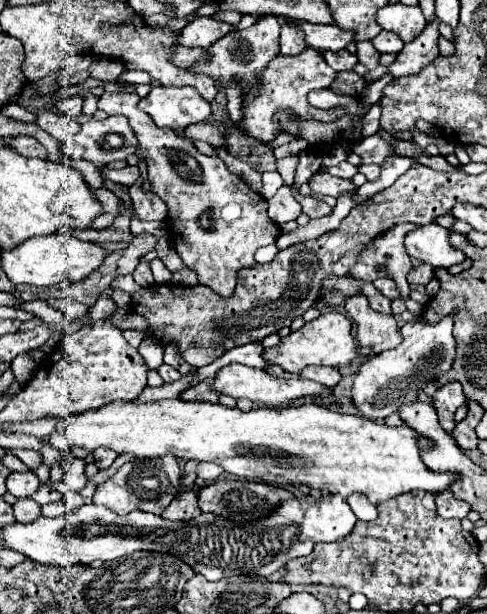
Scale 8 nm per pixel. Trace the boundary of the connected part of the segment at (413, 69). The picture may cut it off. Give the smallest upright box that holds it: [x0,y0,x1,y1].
[389,16,439,76]

